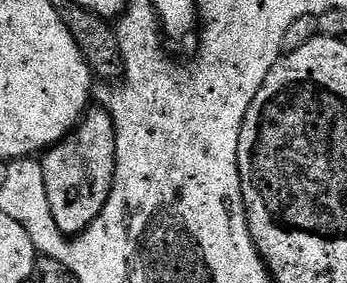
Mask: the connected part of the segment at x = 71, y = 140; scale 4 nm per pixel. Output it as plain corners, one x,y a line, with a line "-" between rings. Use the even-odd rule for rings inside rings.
104,106
92,107
82,114
77,125
65,138
44,152
45,160
39,171
53,224
66,237
84,232
97,220
97,214
104,209
109,199
109,189
113,186
113,162
117,156
117,133
113,116

